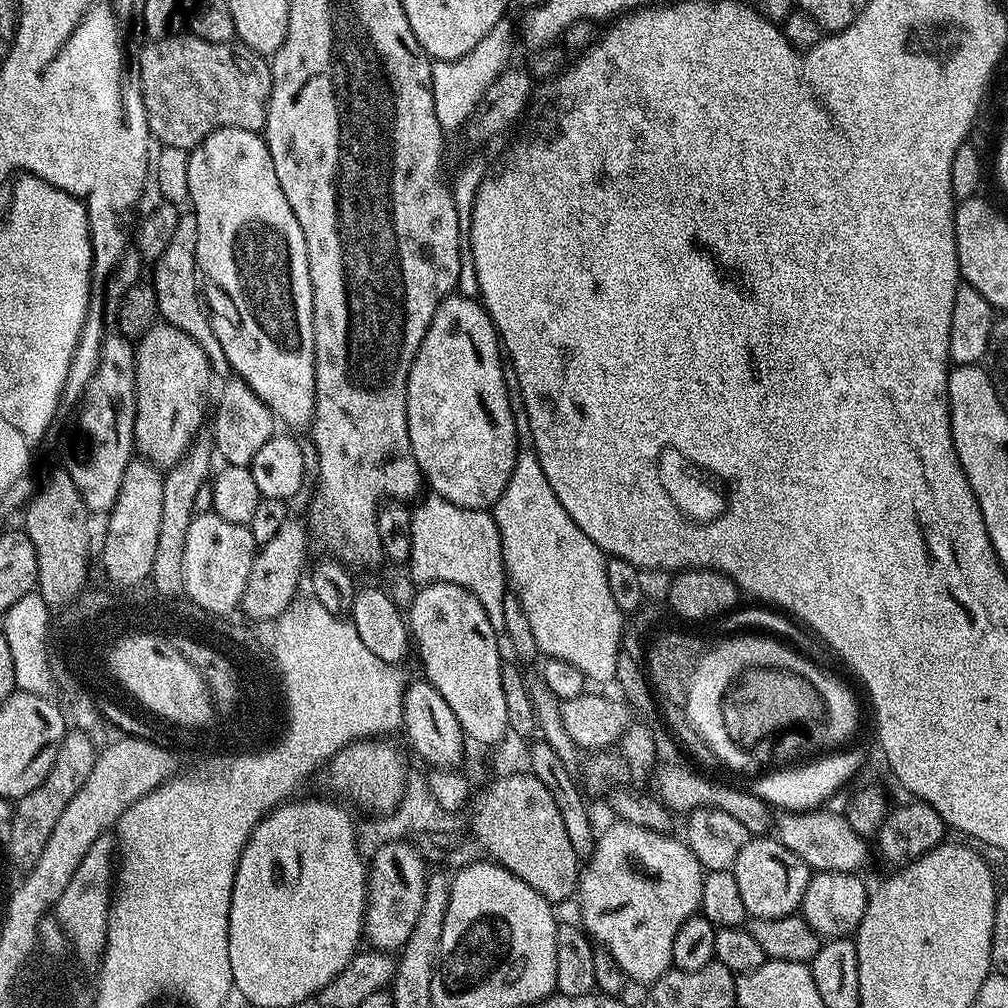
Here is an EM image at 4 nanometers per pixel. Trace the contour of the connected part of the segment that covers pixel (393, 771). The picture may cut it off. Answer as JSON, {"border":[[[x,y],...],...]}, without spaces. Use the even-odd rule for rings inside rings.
{"border":[[[369,738],[347,744],[342,751],[332,757],[326,765],[328,788],[337,797],[353,796],[360,804],[365,804],[372,814],[389,814],[395,811],[403,800],[407,785],[409,765],[404,765],[404,756],[392,745],[388,738]]]}

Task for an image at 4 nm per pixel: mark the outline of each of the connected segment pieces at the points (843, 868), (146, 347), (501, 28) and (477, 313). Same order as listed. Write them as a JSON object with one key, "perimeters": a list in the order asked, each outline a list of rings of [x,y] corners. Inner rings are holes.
{"perimeters":[[[[813,810],[810,812],[785,812],[781,811],[779,815],[775,817],[774,820],[774,836],[775,839],[779,840],[782,846],[786,846],[786,850],[794,850],[794,854],[798,854],[798,858],[802,858],[802,862],[808,864],[809,869],[815,870],[817,872],[855,872],[859,873],[860,868],[864,868],[868,864],[868,848],[870,852],[870,844],[865,837],[858,835],[854,828],[850,826],[847,815],[843,811],[840,812],[824,812],[828,810]]],[[[163,322],[152,325],[135,345],[136,349],[136,452],[143,459],[151,460],[157,466],[175,466],[197,443],[200,427],[204,424],[204,415],[209,415],[208,391],[212,388],[214,377],[212,367],[198,342],[182,330]]],[[[505,18],[496,23],[489,34],[462,58],[433,61],[431,78],[435,114],[439,125],[447,133],[452,134],[452,131],[463,125],[465,127],[471,121],[489,86],[509,67],[516,43],[514,24],[510,20]]],[[[460,295],[447,296],[438,306],[438,310],[422,338],[422,346],[414,358],[412,369],[408,375],[406,414],[408,415],[408,429],[410,430],[410,446],[414,450],[414,458],[420,467],[421,477],[426,481],[427,487],[428,484],[432,487],[429,489],[435,495],[454,502],[460,508],[483,508],[488,510],[496,505],[498,498],[502,498],[502,490],[506,490],[506,486],[510,482],[510,474],[516,465],[516,453],[518,451],[518,445],[516,445],[516,416],[512,413],[512,400],[508,397],[508,384],[504,381],[506,364],[502,359],[502,345],[496,328],[492,324],[492,319],[489,318],[488,312],[479,299],[472,297],[471,300],[468,296]]]]}

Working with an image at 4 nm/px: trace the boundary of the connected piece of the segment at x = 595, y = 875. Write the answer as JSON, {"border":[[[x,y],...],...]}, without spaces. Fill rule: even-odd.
{"border":[[[617,819],[613,823],[597,835],[592,859],[583,865],[578,885],[579,919],[589,937],[614,954],[614,962],[618,962],[629,981],[651,986],[672,968],[674,938],[682,922],[697,915],[706,870],[683,839],[675,840],[674,835],[667,832],[656,832],[624,820]]]}

